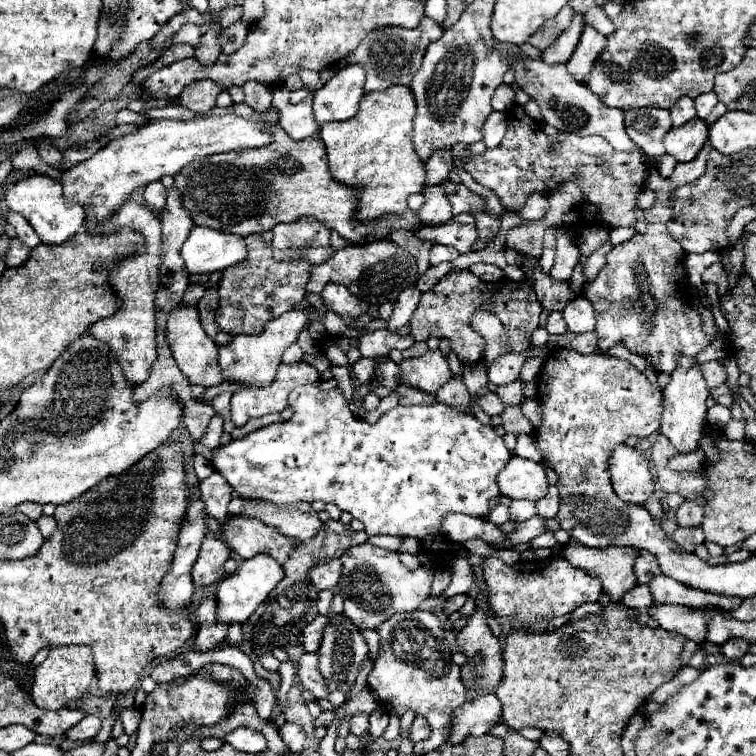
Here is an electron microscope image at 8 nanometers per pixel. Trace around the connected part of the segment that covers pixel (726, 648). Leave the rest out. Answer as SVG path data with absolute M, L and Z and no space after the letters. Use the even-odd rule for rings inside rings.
M729 638L723 646L721 652L725 654L727 660L739 660L743 656L743 652L749 650L749 642L747 640L737 640L737 638Z

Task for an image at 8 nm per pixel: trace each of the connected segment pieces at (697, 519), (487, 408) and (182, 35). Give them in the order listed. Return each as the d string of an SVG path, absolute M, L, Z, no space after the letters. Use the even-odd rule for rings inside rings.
M685 500L677 510L677 524L681 528L695 528L703 520L703 506L697 500Z
M487 392L485 396L481 396L479 398L479 406L487 414L501 414L505 410L505 406L501 404L501 400L493 392Z
M187 24L187 26L183 26L169 42L167 42L167 46L171 46L171 44L179 44L179 42L189 42L189 44L199 44L199 38L201 38L201 30L199 30L199 26L195 26L195 24Z

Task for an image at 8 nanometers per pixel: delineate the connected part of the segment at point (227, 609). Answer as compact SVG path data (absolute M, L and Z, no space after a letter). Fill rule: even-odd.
M257 554L249 560L243 560L235 570L235 574L223 578L217 586L217 592L215 592L217 622L243 624L257 610L257 606L267 598L267 594L281 582L281 578L283 578L281 564L267 554Z

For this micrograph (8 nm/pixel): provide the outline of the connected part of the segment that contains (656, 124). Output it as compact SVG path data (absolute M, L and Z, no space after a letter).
M637 108L625 112L625 128L629 138L641 146L651 160L657 160L665 154L663 136L673 128L673 124L669 110Z

